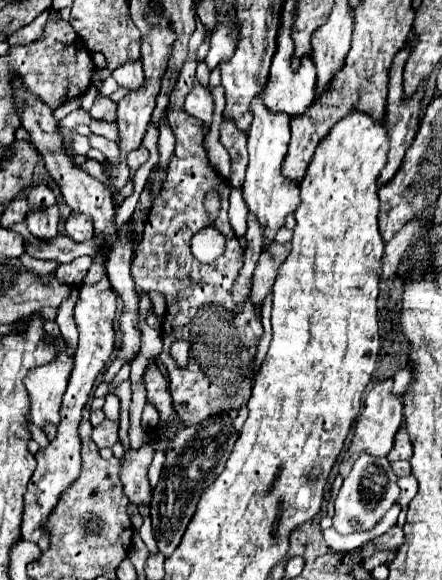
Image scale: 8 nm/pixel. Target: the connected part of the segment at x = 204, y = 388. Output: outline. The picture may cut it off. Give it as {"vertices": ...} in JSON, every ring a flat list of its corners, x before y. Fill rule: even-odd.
{"vertices":[[196,18,196,30,190,36,188,58,178,76,176,88,170,94,168,106,168,124,176,136,174,156,170,158,166,178,162,182,162,190,152,204,152,214,144,224,144,238,138,244,136,258,132,262,132,278,138,292,160,290,166,296,166,316,162,324,162,342,164,348,158,360,166,366,170,376,170,394,172,406,184,426,196,426,204,418,220,412,228,412,232,408,240,408,248,402,252,392,252,364,256,354,256,344,262,338,260,312,252,306,252,302,244,302,244,306,236,306,232,302,232,284,236,274,244,262,244,252,238,240,232,234,228,222,228,196,230,182,220,176,208,162,202,140,202,122,192,118,184,110,184,98,188,90,194,86,196,78,196,50,204,40,204,26],[206,188,216,188,220,192,222,210,214,224,208,222,208,214,204,210,204,194],[206,226,214,226,218,232,226,236,226,252,216,258,212,264,198,262,190,252,190,240,196,232],[176,340,190,342,190,364,186,368,178,368,170,358,170,344]]}

